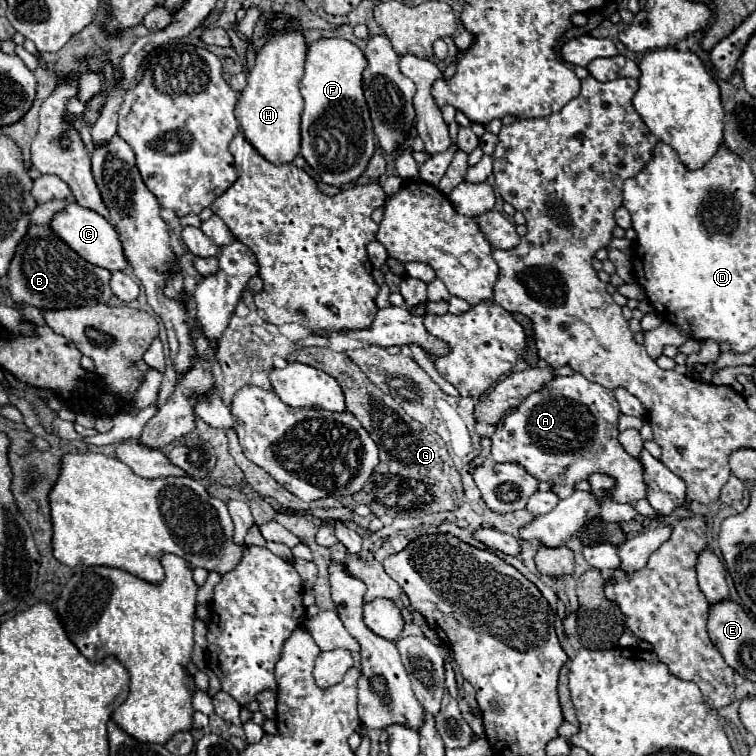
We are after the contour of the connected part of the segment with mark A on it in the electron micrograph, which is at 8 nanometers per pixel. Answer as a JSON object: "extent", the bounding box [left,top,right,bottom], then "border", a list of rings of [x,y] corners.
{"extent":[492,374,646,504],"border":[[[582,374],[556,376],[542,390],[530,394],[518,406],[514,414],[508,414],[504,418],[502,428],[498,428],[492,436],[492,458],[496,462],[518,462],[540,482],[544,480],[554,482],[552,490],[560,498],[570,496],[574,492],[574,484],[580,480],[586,480],[592,472],[604,472],[616,478],[616,490],[612,498],[616,502],[636,504],[640,498],[646,498],[646,486],[642,480],[642,464],[634,460],[632,456],[628,456],[618,444],[616,440],[618,438],[618,430],[616,430],[618,416],[620,416],[620,410],[618,410],[618,402],[612,390],[606,390],[600,384],[586,380]]]}

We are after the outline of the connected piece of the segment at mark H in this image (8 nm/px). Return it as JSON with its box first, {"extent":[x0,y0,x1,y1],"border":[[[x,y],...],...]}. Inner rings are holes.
{"extent":[236,14,306,164],"border":[[[274,14],[268,22],[270,40],[258,50],[256,64],[248,72],[248,86],[236,104],[236,118],[246,140],[272,164],[292,162],[300,154],[300,114],[304,98],[298,82],[304,74],[306,38],[300,28],[292,28],[288,14]]]}

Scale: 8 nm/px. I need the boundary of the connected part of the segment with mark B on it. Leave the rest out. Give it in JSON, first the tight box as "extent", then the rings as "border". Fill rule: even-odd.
{"extent":[8,226,112,310],"border":[[[28,226],[26,236],[16,248],[16,254],[10,262],[8,272],[8,292],[18,304],[32,304],[40,310],[46,308],[76,308],[108,302],[112,296],[110,290],[110,272],[106,268],[94,266],[72,252],[50,228]]]}

